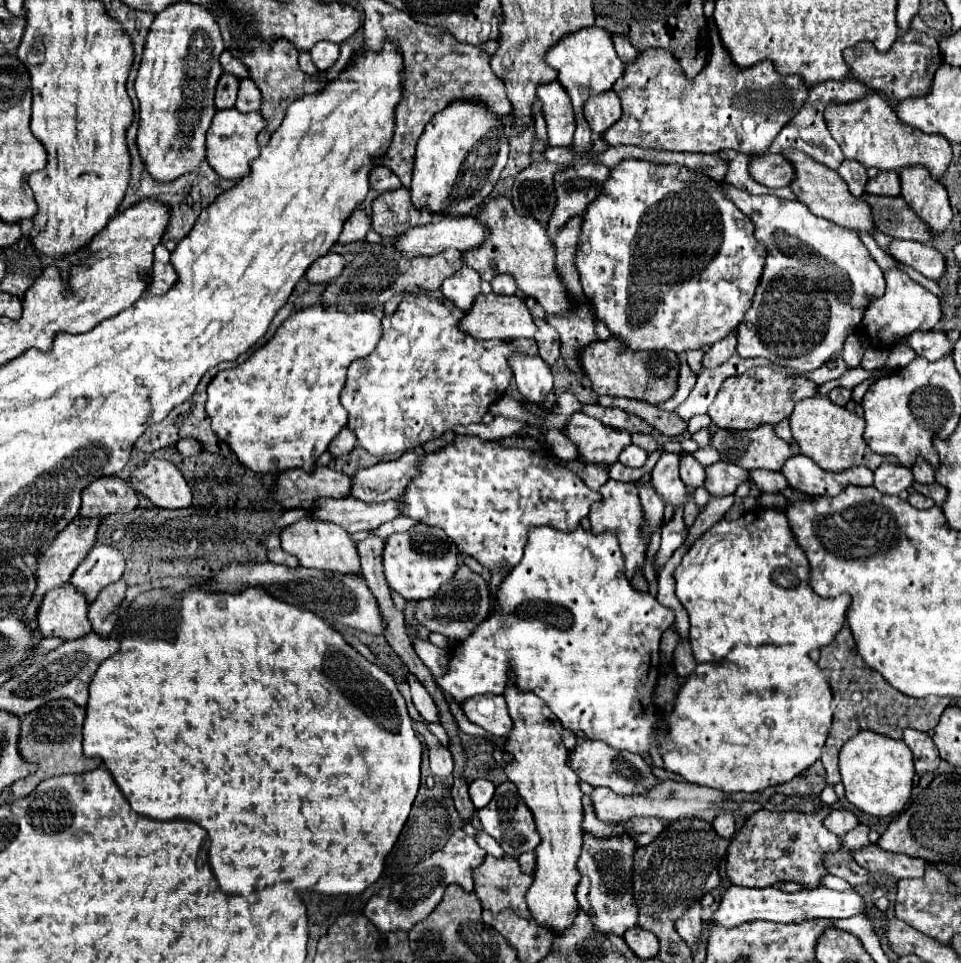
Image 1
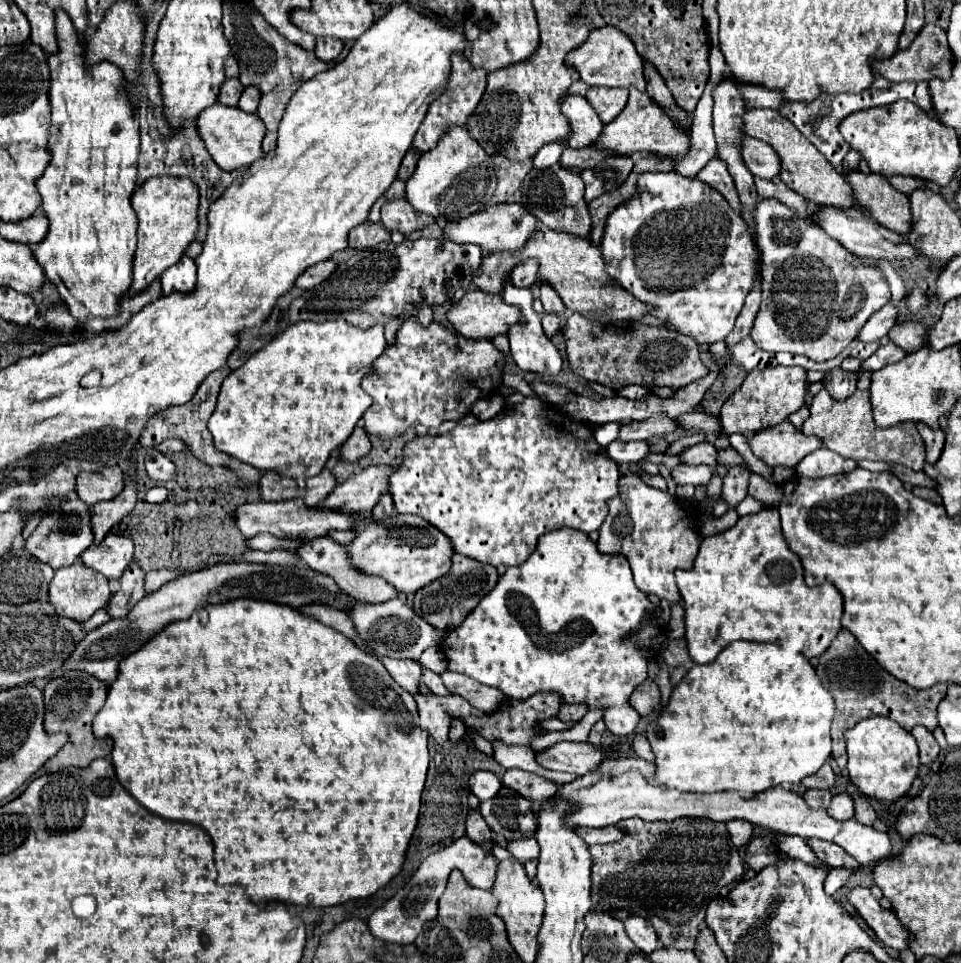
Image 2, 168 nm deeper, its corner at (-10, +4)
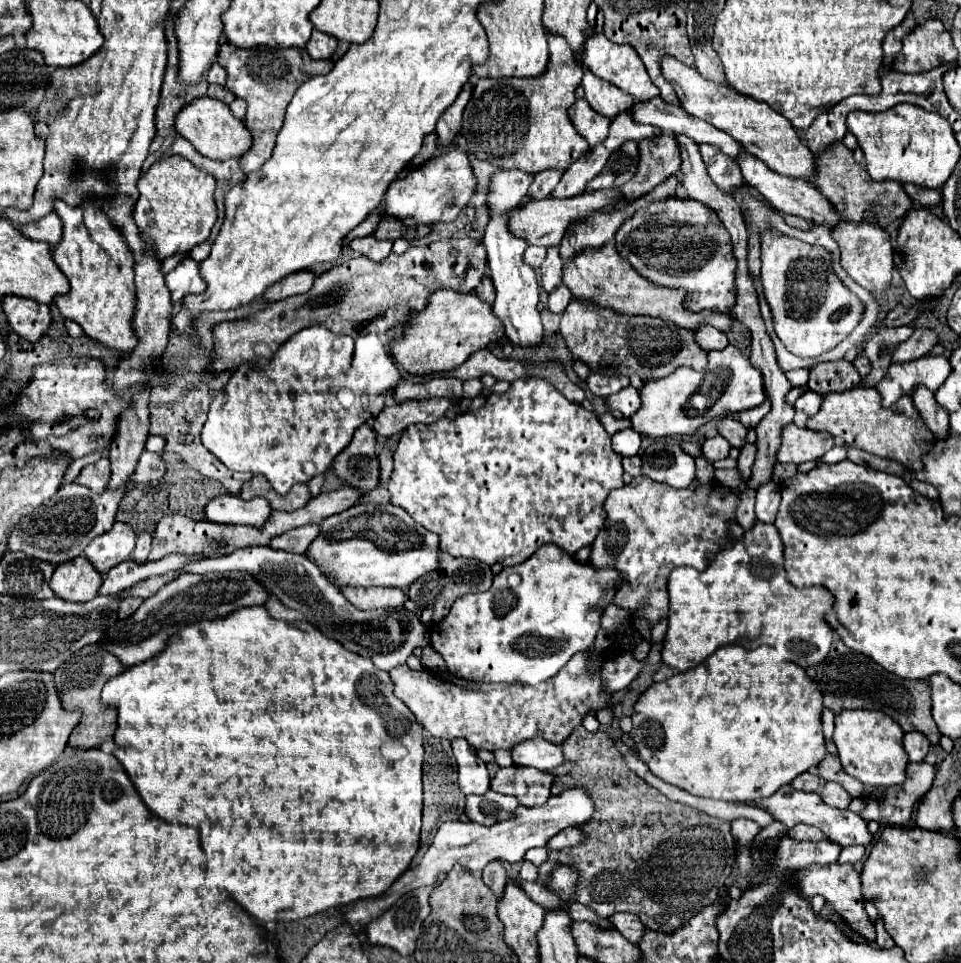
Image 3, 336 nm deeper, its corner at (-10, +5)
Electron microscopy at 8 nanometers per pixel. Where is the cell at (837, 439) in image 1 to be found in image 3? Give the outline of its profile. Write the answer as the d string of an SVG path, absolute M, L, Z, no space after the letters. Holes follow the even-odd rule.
M854 387L846 393L828 393L822 409L808 419L806 427L812 431L826 431L836 439L872 455L900 461L910 471L922 469L922 455L926 455L938 441L934 433L926 429L918 409L914 409L912 397L900 397L892 409L882 409L876 387Z

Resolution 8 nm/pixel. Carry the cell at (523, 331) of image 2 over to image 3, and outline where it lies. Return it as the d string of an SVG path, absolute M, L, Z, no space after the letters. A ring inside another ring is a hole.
M500 169L490 177L488 199L486 199L490 209L490 219L486 223L484 239L482 239L486 247L490 277L496 287L496 303L492 305L494 315L504 323L506 337L518 345L536 345L542 339L542 331L544 331L540 313L536 309L540 301L536 275L534 275L534 269L530 269L530 265L526 265L524 261L524 251L528 243L510 231L510 211L520 207L532 179L534 175L522 173L518 169Z

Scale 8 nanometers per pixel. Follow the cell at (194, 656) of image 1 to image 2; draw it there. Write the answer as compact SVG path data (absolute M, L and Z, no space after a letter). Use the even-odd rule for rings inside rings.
M236 598L216 606L204 606L208 618L194 612L188 620L176 620L140 650L122 658L118 678L108 686L108 698L94 718L94 736L112 738L112 762L120 784L150 812L166 820L202 826L216 850L218 884L240 884L246 894L262 904L270 900L298 906L334 906L348 900L372 896L386 886L402 868L404 854L418 822L420 796L430 764L429 733L418 724L418 710L412 694L402 690L376 656L362 652L352 640L314 618L306 618L298 608L278 606L250 598Z

